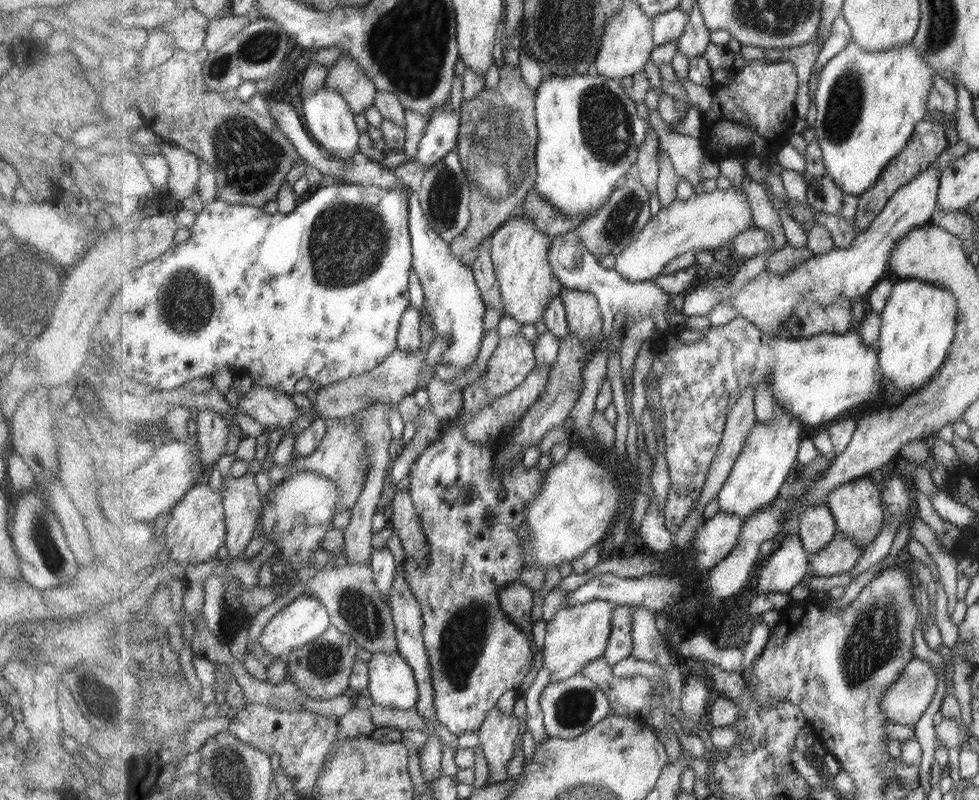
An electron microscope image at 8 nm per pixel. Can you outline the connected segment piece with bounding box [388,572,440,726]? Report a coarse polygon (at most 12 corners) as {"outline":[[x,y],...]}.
{"outline":[[395,574],[388,603],[398,653],[415,671],[418,712],[433,726],[435,687],[419,599]]}

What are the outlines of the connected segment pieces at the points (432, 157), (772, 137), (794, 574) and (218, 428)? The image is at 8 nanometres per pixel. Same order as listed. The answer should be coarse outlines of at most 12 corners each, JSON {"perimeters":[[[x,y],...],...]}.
{"perimeters":[[[451,104],[428,118],[417,156],[425,168],[457,150],[460,114]],[[748,61],[711,86],[710,136],[765,160],[797,120],[797,68]],[[798,532],[761,562],[756,594],[789,593],[810,570]],[[207,408],[198,414],[194,439],[202,465],[225,455],[231,428]]]}

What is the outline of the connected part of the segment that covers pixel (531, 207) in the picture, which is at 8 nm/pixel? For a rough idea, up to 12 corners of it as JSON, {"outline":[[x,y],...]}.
{"outline":[[539,194],[527,195],[521,213],[553,237],[579,228],[585,218],[563,216]]}

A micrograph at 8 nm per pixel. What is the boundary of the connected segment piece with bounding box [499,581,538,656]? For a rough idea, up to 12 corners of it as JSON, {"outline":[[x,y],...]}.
{"outline":[[521,582],[501,588],[503,612],[525,630],[538,652],[531,630],[533,589]]}

